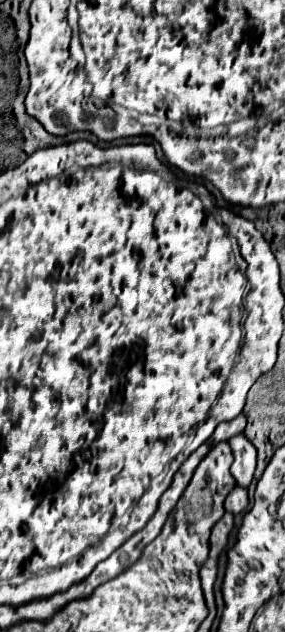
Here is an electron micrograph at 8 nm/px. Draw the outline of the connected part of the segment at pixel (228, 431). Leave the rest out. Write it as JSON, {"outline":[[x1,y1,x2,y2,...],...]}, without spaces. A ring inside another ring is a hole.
{"outline":[[239,415,239,417,231,419,231,421,221,423,221,425,215,429,215,433,211,435,211,441,213,441,213,443,229,441,231,437,235,437,235,435,243,433,243,429,245,429,245,415]]}

